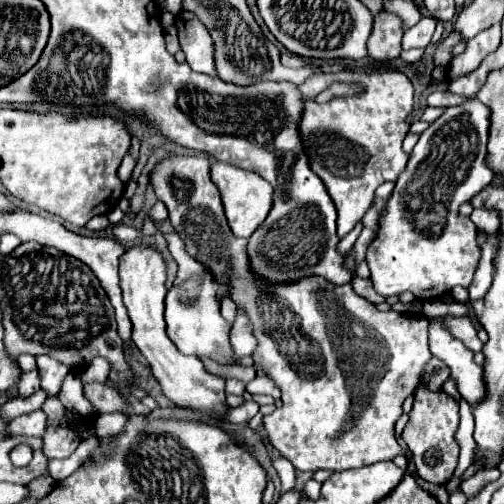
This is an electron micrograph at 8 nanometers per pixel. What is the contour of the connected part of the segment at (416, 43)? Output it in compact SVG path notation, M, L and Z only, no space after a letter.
M423 17L415 27L411 27L405 35L403 35L403 49L411 49L411 47L427 47L433 33L435 33L437 21L433 17Z

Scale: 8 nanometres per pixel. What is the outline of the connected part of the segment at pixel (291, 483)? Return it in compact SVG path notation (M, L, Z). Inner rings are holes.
M277 457L277 459L273 459L273 467L277 469L279 479L281 479L281 493L279 495L291 491L295 487L295 467L291 465L291 461L287 461L285 457Z

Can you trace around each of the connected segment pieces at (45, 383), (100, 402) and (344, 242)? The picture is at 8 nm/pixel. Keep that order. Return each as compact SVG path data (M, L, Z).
M47 355L37 357L37 367L39 367L39 377L41 377L41 389L47 393L47 397L57 397L69 369Z
M99 383L85 385L85 397L95 405L99 413L113 413L127 407L125 397L109 385L99 385Z
M359 221L354 227L354 229L351 231L351 233L349 233L349 235L347 235L345 239L341 239L341 241L339 241L337 249L339 249L341 253L345 253L345 255L347 255L347 253L351 251L351 247L355 245L355 241L357 241L357 237L359 237L359 233L361 233L362 229L363 229L362 221Z

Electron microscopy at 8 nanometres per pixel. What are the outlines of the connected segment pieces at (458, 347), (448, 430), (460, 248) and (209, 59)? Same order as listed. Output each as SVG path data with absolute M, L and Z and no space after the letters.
M433 321L433 325L429 325L429 349L435 357L451 367L451 377L455 379L457 391L463 399L475 403L485 395L483 367L473 363L473 353L439 321Z
M419 387L415 393L415 403L409 413L409 423L403 429L403 441L413 453L413 461L417 461L417 471L425 481L443 483L447 481L459 457L459 447L453 439L453 433L459 425L459 405L447 393L429 393L425 387Z
M477 99L465 101L457 107L447 107L445 113L421 133L407 169L399 175L397 187L387 199L385 213L379 215L377 235L367 247L365 261L371 269L373 287L379 295L393 295L411 291L417 299L435 299L449 293L455 285L469 287L473 273L477 269L481 251L477 245L477 227L469 217L459 215L459 205L467 203L473 195L485 189L493 173L485 165L487 155L487 129L489 129L489 109Z
M183 11L177 15L175 21L179 33L181 33L181 47L185 52L186 62L197 73L215 75L215 63L213 63L213 41L205 29L205 25L191 13Z

